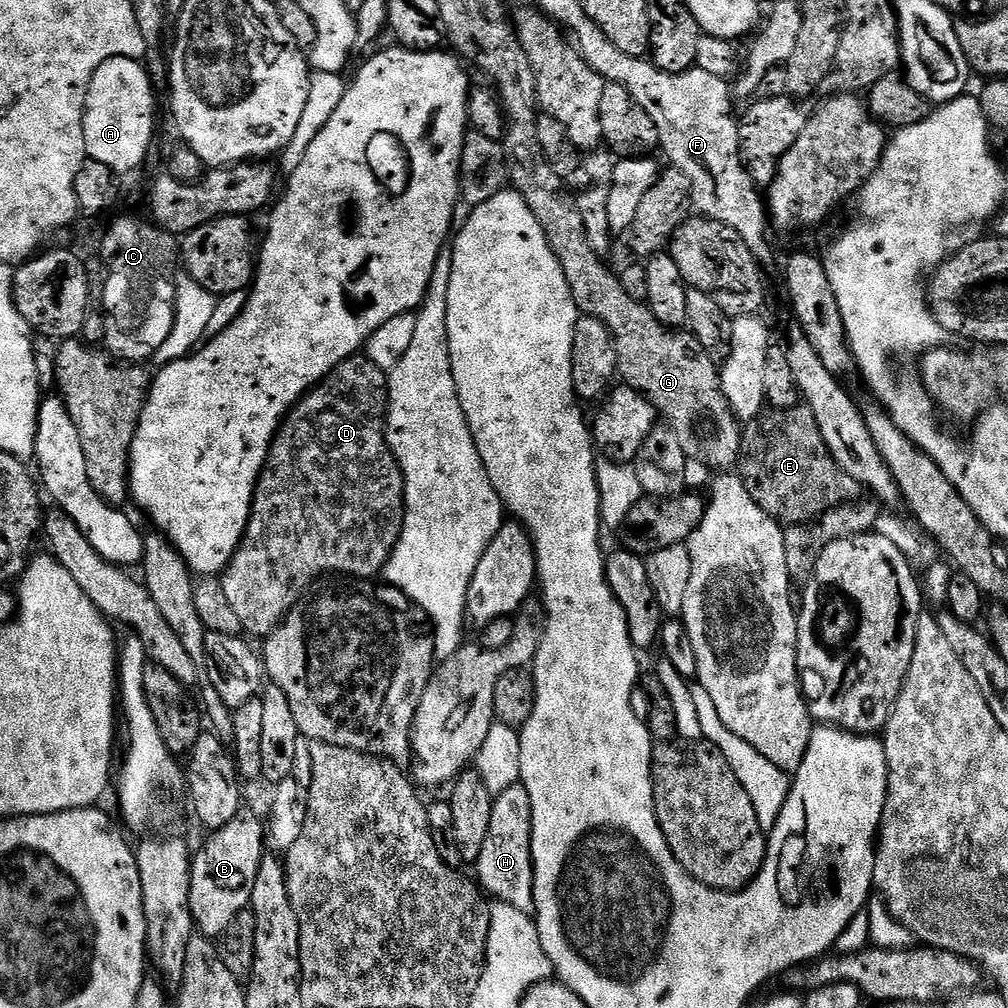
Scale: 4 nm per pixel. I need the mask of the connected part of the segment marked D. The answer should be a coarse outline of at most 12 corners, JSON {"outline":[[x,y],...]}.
{"outline":[[388,378],[284,417],[219,577],[249,637],[376,578],[404,525]]}

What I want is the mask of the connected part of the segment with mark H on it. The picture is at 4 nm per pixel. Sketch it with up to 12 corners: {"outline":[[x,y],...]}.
{"outline":[[523,784],[493,799],[474,865],[489,897],[535,913],[532,807]]}

